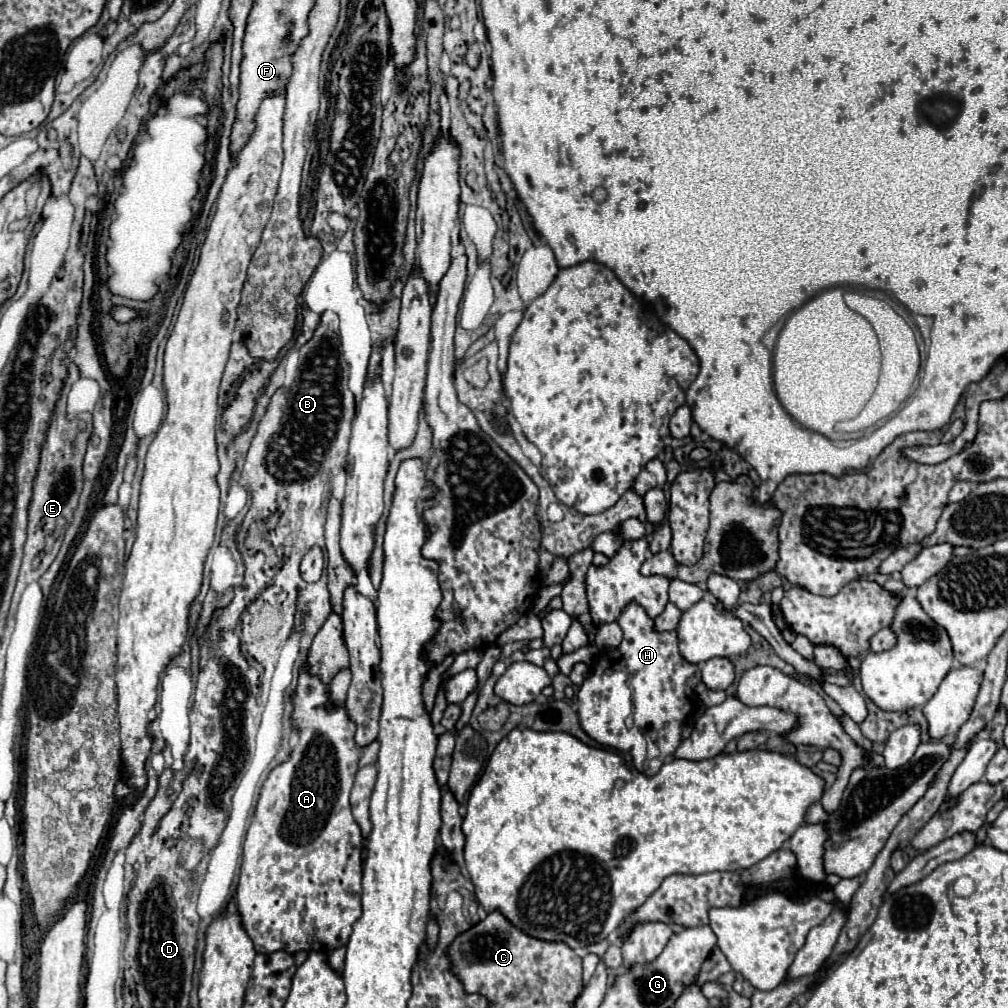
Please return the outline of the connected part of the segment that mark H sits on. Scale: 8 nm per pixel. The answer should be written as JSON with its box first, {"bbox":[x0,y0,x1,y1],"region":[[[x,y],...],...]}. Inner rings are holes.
{"bbox":[577,606,701,776],"region":[[[627,606],[625,614],[621,614],[617,622],[623,630],[623,642],[619,648],[609,650],[597,660],[591,676],[577,692],[578,718],[581,718],[579,722],[587,736],[603,746],[629,752],[635,768],[645,776],[653,776],[663,766],[665,758],[681,744],[681,726],[691,714],[691,698],[695,686],[701,682],[701,674],[695,664],[681,658],[677,650],[677,632],[657,634],[657,630],[653,630],[653,620],[645,610],[641,610],[641,606]],[[617,676],[627,676],[625,682],[629,682],[633,690],[633,720],[637,730],[625,728],[627,716],[617,718]],[[641,732],[647,732],[647,736],[657,744],[661,752],[659,758],[651,762],[645,760],[645,738]]]}

